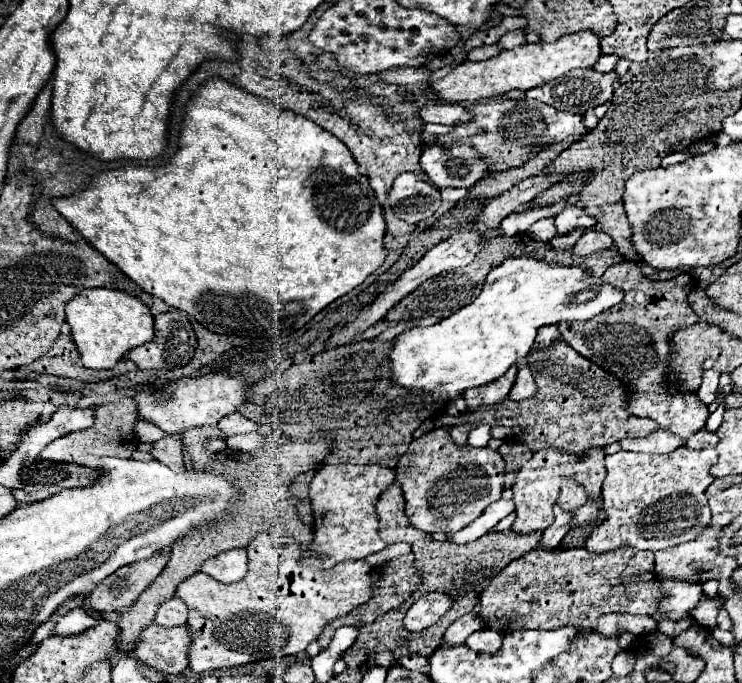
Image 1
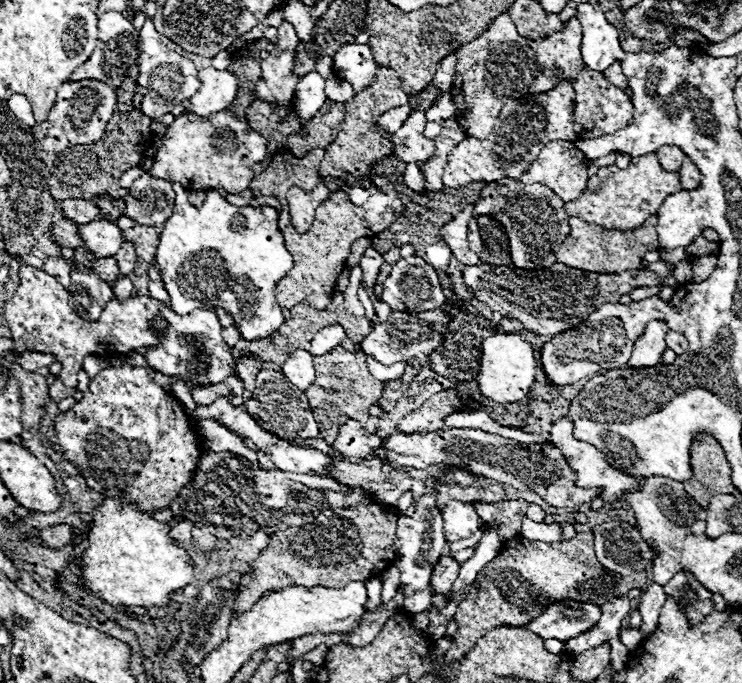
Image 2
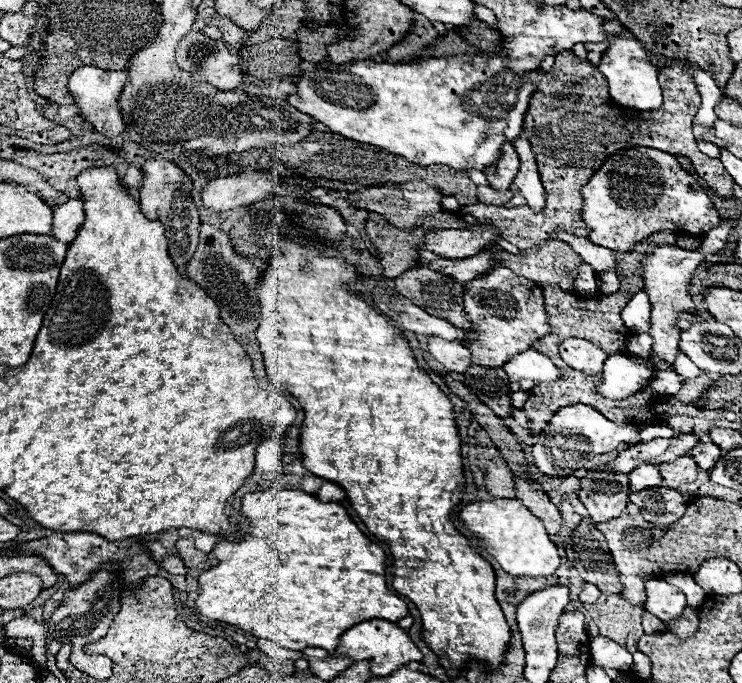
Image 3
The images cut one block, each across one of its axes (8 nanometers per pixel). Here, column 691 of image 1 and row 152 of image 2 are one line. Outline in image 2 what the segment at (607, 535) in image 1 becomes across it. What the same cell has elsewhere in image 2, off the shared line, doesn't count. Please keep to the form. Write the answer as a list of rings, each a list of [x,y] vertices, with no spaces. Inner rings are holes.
[[[570,82],[558,84],[552,92],[528,94],[504,104],[498,114],[498,122],[486,140],[466,136],[466,140],[454,146],[454,150],[448,154],[448,162],[444,168],[444,186],[460,188],[470,182],[496,182],[500,178],[522,176],[528,164],[536,160],[536,156],[550,140],[574,142],[578,138],[572,130],[572,116],[574,90]]]

